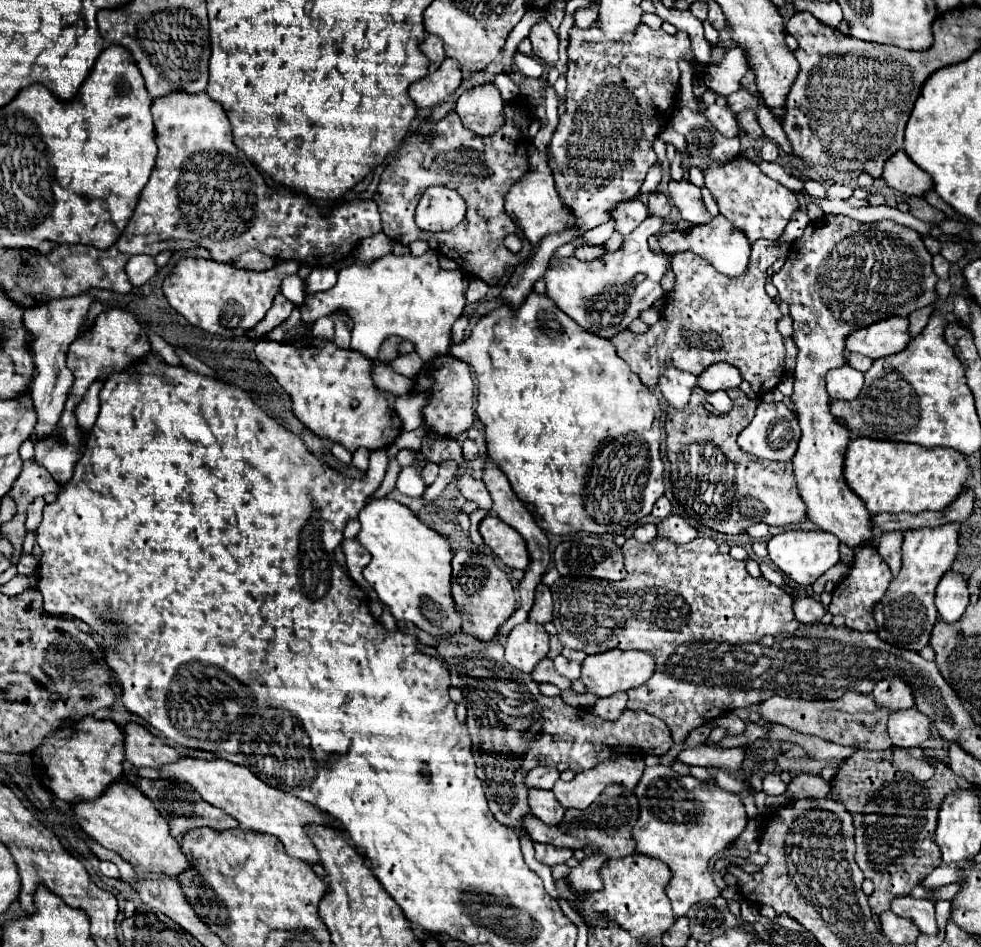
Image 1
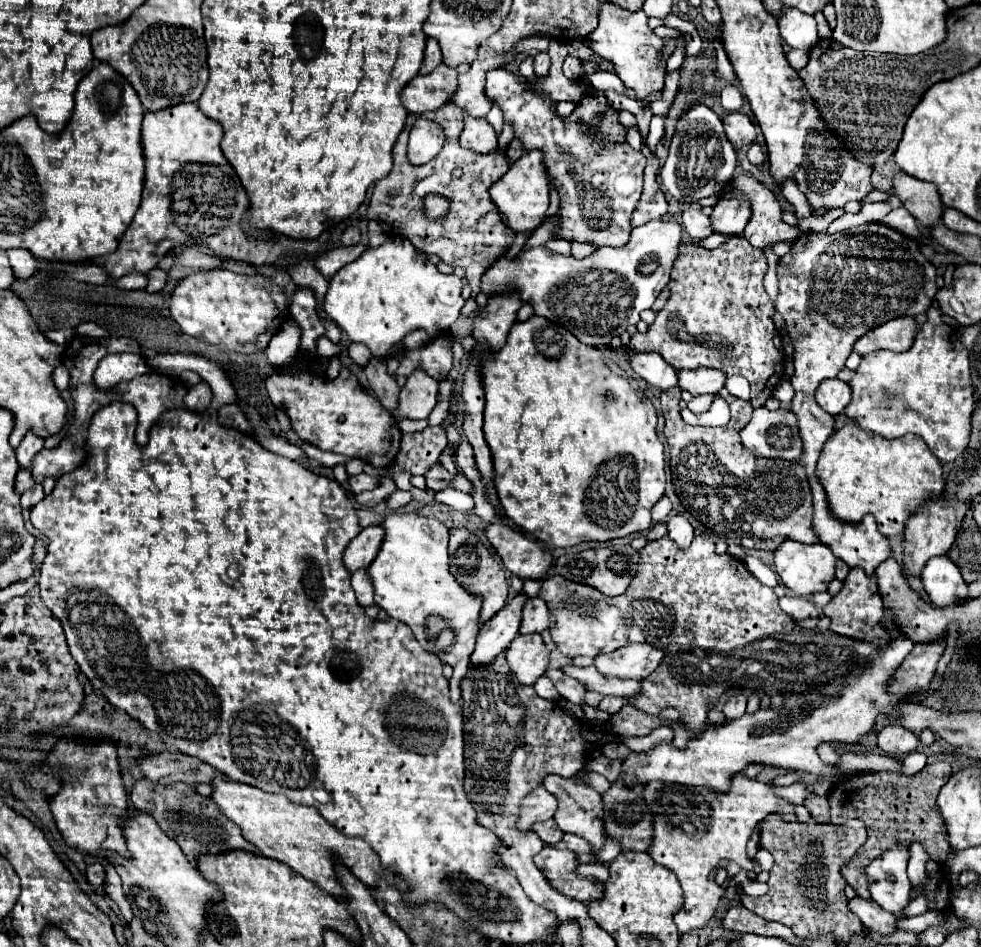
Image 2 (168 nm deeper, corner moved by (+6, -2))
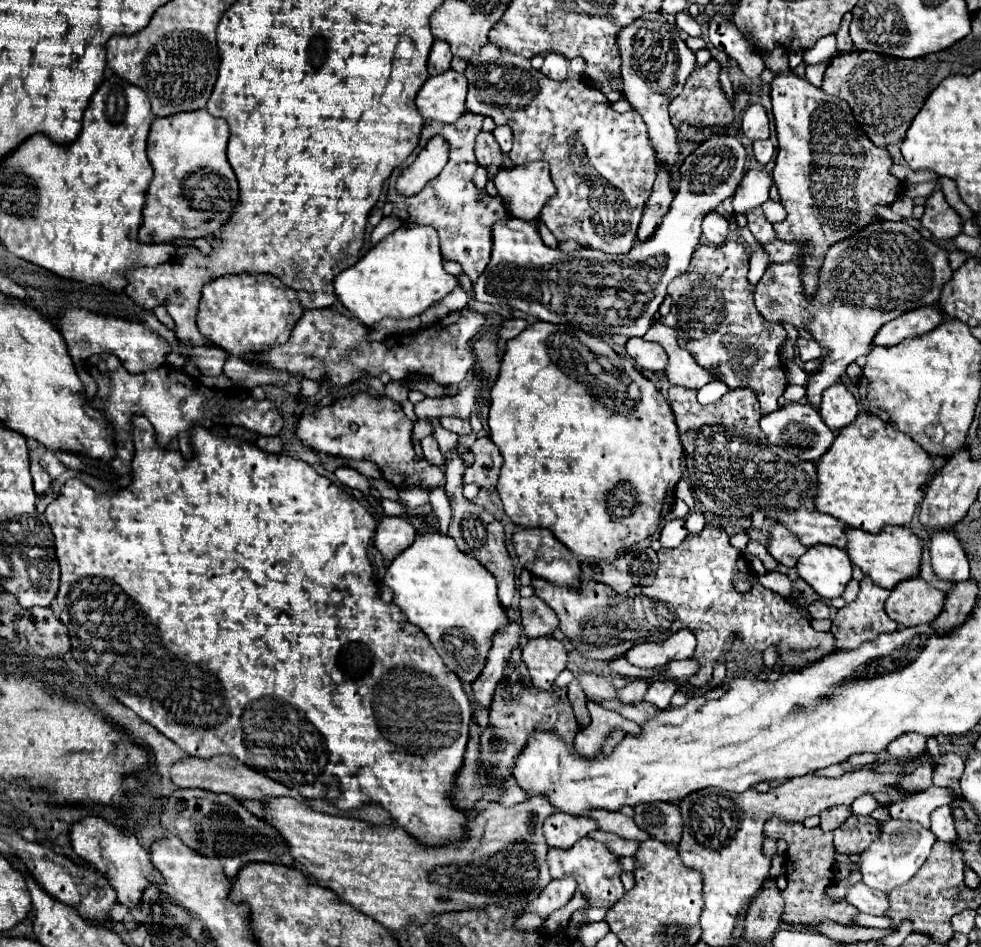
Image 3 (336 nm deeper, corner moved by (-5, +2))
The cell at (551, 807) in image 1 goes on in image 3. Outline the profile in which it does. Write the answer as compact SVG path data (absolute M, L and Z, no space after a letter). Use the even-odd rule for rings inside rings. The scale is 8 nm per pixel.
M552 813L544 825L544 837L550 847L556 849L570 849L578 839L586 837L588 833L600 829L590 817L572 817L566 813Z

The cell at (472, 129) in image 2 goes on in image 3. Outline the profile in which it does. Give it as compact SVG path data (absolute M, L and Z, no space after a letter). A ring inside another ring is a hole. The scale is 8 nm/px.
M480 133L478 139L476 139L476 159L478 159L478 165L486 167L486 173L488 173L488 181L502 169L502 163L504 163L504 155L498 147L498 143L494 141L492 133Z

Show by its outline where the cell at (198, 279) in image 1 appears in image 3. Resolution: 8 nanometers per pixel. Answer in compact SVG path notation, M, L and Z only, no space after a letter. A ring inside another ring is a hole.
M240 273L218 277L202 287L196 323L210 343L222 345L236 357L246 357L262 347L286 343L302 313L296 291L288 289L278 277Z

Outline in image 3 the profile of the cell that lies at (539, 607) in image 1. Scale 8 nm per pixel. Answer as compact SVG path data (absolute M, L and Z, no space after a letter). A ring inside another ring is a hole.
M534 595L528 599L520 599L520 617L528 639L552 635L554 629L558 627L556 613Z

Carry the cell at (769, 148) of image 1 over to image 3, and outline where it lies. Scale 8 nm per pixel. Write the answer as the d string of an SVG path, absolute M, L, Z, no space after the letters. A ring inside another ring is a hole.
M754 141L754 143L752 143L752 147L754 147L754 157L756 157L756 161L758 161L758 163L766 165L766 163L772 159L774 147L772 147L772 143L770 143L770 141Z

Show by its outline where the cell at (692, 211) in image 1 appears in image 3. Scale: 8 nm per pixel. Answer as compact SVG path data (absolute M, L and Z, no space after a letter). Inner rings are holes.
M712 211L704 217L704 223L702 223L702 233L704 237L712 243L712 245L722 245L728 237L728 219L722 217L720 213Z

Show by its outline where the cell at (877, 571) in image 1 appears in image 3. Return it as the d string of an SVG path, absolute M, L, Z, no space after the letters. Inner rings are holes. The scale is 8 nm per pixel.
M864 577L864 581L860 583L860 595L854 603L846 605L844 609L836 611L836 617L832 621L832 635L836 639L836 647L840 649L854 649L856 645L878 637L880 633L892 633L898 629L898 625L894 621L890 621L890 617L884 611L884 601L888 599L888 589L878 587L874 581L870 581L870 577Z

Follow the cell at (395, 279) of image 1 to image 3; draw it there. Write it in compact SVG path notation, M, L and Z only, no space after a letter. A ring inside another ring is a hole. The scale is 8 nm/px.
M402 225L394 233L386 235L380 243L376 243L356 265L344 269L336 277L336 295L344 303L344 307L358 317L364 325L372 327L376 321L384 317L392 319L410 319L414 315L420 315L428 307L432 307L436 301L446 297L456 287L456 277L448 275L442 267L442 253L438 243L438 233L432 227L420 227L420 225Z

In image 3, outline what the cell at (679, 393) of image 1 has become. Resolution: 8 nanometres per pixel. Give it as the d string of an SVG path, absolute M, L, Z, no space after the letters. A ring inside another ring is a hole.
M642 337L628 339L626 353L636 361L638 367L650 369L650 371L664 371L668 361L664 349L660 349L658 343L648 343Z

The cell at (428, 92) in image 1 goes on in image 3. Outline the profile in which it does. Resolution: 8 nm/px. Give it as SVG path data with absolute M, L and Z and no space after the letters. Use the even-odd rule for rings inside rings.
M448 69L446 73L430 77L416 95L416 107L424 119L440 123L454 123L466 113L468 83L462 73Z

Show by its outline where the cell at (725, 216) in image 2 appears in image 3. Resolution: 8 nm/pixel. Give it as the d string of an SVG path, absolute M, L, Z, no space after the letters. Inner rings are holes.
M766 167L746 171L746 175L742 177L742 181L734 193L734 211L746 213L748 209L768 201L772 183L774 183L772 175L768 173Z

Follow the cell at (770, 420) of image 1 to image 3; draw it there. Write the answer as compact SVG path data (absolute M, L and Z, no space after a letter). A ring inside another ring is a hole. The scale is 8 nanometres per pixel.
M786 403L774 413L768 413L760 419L760 427L772 445L780 445L784 449L800 449L802 461L818 461L828 447L832 445L834 437L832 431L824 425L820 413L812 405L802 403Z

